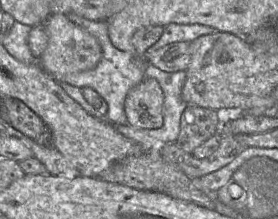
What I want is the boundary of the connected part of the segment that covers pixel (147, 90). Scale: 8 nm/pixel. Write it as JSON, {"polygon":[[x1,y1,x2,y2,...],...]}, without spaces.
{"polygon":[[145,78,132,88,125,99,128,123,140,129,158,129,163,125,164,93,153,78]]}

